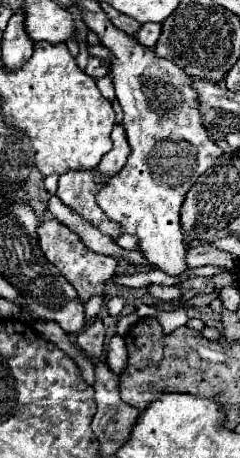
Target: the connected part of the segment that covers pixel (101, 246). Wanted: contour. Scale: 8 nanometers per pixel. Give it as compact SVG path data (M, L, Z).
M56 195L50 197L48 201L48 213L54 215L60 223L64 223L68 229L72 229L80 239L82 243L96 251L96 253L102 253L102 255L112 255L116 259L126 259L128 263L132 265L146 265L146 267L152 267L152 263L144 257L142 251L128 251L128 249L122 249L120 245L116 245L110 237L102 235L90 221L86 221L82 215L78 215L76 211L72 211L70 207L66 207Z

